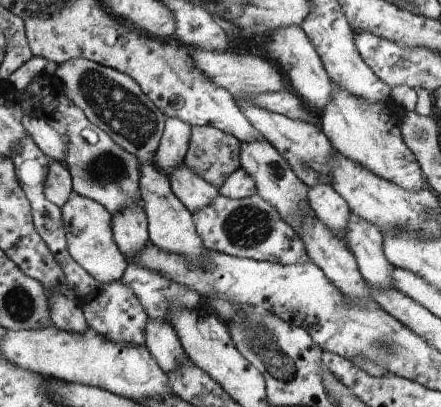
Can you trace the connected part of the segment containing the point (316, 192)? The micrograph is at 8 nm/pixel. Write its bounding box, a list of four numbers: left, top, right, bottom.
[308,183,351,240]

